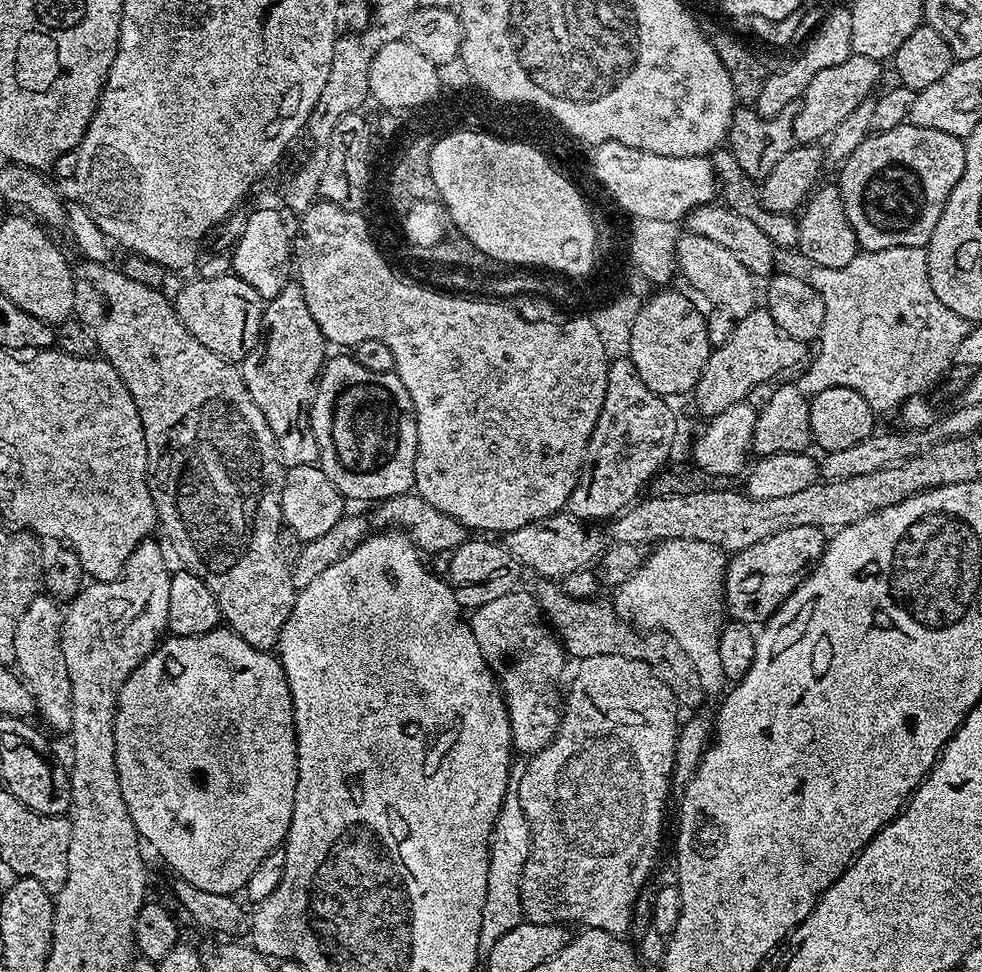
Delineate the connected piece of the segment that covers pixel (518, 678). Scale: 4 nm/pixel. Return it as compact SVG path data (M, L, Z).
M513 590L486 602L486 606L475 609L470 616L470 627L488 667L498 677L504 693L504 705L508 708L508 717L512 727L512 746L517 753L535 754L542 751L556 736L556 727L562 715L562 692L556 683L560 680L560 671L564 668L566 653L557 637L550 631L549 625L542 619L540 605L531 591Z

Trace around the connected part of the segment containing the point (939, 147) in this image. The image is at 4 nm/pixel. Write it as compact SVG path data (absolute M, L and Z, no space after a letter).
M905 122L894 130L869 134L839 172L846 218L850 218L856 243L863 251L898 246L927 249L946 198L964 173L964 140Z

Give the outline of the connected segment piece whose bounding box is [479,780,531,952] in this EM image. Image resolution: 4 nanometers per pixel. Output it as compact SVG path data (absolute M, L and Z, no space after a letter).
M509 781L489 840L486 900L482 904L482 919L479 926L479 944L481 951L484 952L487 952L502 934L508 933L522 920L520 878L521 870L523 870L527 860L528 848L531 844L531 832L524 811L521 808L517 786L517 781Z

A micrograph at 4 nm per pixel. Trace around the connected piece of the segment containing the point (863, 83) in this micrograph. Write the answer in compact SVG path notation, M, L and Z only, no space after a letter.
M853 54L846 62L838 66L830 66L830 70L818 70L818 74L814 74L810 86L806 86L803 97L799 101L792 127L793 137L800 144L812 144L831 136L832 131L863 100L873 95L872 87L880 80L880 68L882 68L881 61Z

